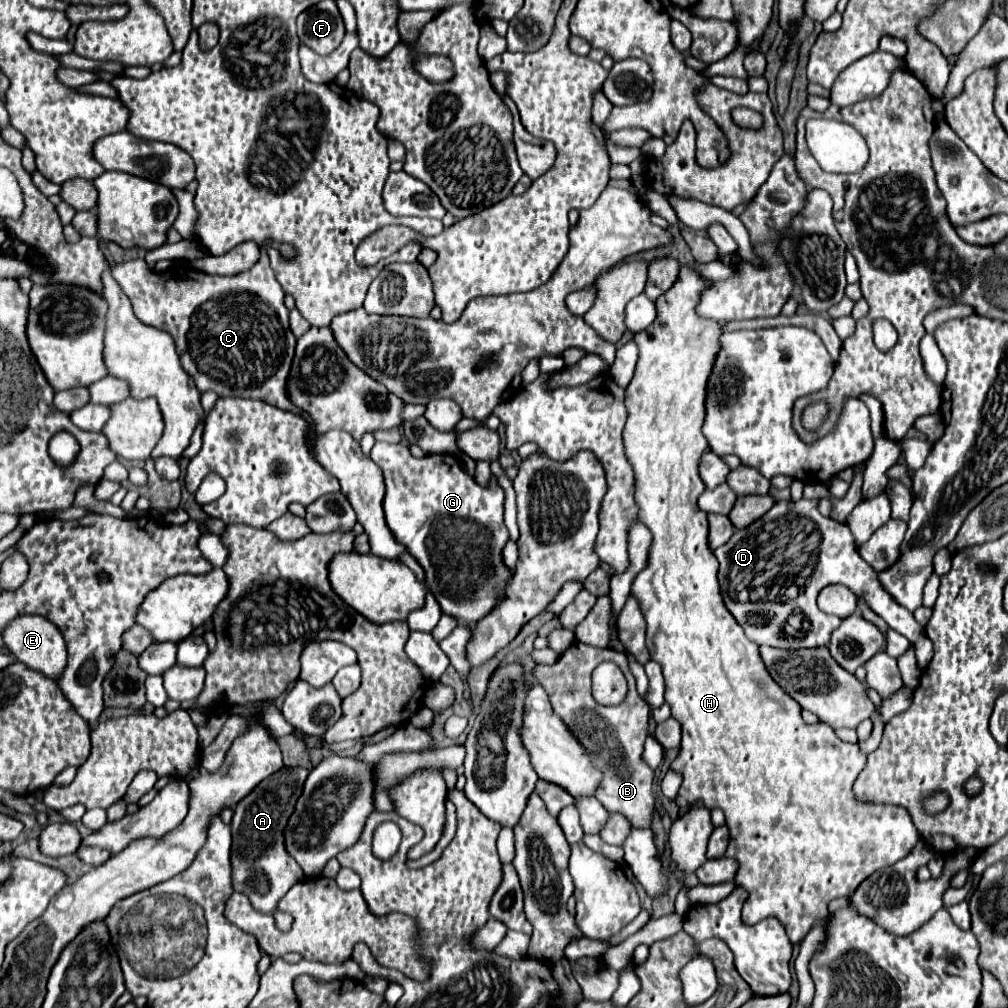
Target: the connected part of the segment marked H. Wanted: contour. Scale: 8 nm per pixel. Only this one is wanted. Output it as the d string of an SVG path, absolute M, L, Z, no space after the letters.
M682 267L670 291L656 299L656 321L634 335L636 343L640 343L640 359L626 387L628 421L624 427L624 445L636 475L640 521L652 533L652 547L648 567L636 577L632 595L640 601L648 623L646 643L650 655L662 665L666 703L684 731L680 755L672 763L672 769L684 775L676 801L680 807L702 803L724 811L730 829L726 857L740 863L734 881L750 893L742 909L742 921L754 925L764 917L776 917L786 927L792 945L798 945L812 925L828 915L828 903L832 899L852 895L874 871L904 859L920 835L904 807L864 803L854 797L852 785L864 769L867 756L858 745L834 737L828 725L806 725L802 721L800 705L770 677L758 645L728 615L720 595L716 577L718 559L708 547L706 513L696 505L706 489L698 473L700 457L708 449L708 441L702 435L706 387L716 355L720 353L724 327L724 323L704 319L694 311L700 295L708 287L710 281L700 277L696 269Z

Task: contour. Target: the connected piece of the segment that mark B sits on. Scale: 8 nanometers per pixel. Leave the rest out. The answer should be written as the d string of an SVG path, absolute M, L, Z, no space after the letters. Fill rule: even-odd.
M576 641L560 655L554 665L538 665L534 669L534 677L548 691L554 711L572 727L580 743L584 743L584 747L592 753L596 767L602 767L604 783L600 791L596 791L596 799L610 813L622 813L632 823L632 827L650 827L656 811L656 797L652 791L654 771L642 761L642 749L648 737L650 707L640 699L636 691L636 679L628 667L626 655L614 649L596 649ZM602 661L616 663L628 679L628 697L618 707L598 705L590 693L592 671Z

